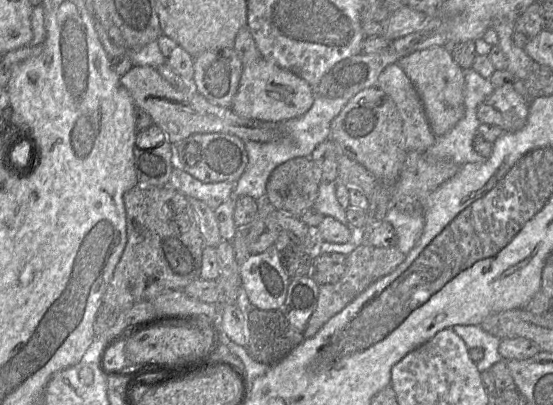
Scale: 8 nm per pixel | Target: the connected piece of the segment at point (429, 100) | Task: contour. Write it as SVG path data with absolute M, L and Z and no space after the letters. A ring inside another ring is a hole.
M434 46L411 53L397 62L416 88L431 131L436 137L452 130L465 114L464 69L452 58L448 47Z

